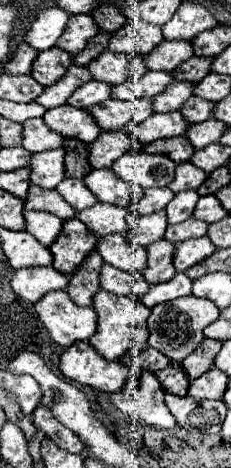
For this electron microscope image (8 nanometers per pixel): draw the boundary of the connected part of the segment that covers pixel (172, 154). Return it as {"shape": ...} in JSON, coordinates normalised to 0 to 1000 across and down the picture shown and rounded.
{"shape":[[[749,293],[749,297],[714,297],[714,301],[671,301],[645,310],[619,310],[610,323],[628,327],[688,327],[732,335],[758,348],[801,348],[818,344],[818,335],[835,331],[835,310],[818,310],[818,301],[801,293]]]}

